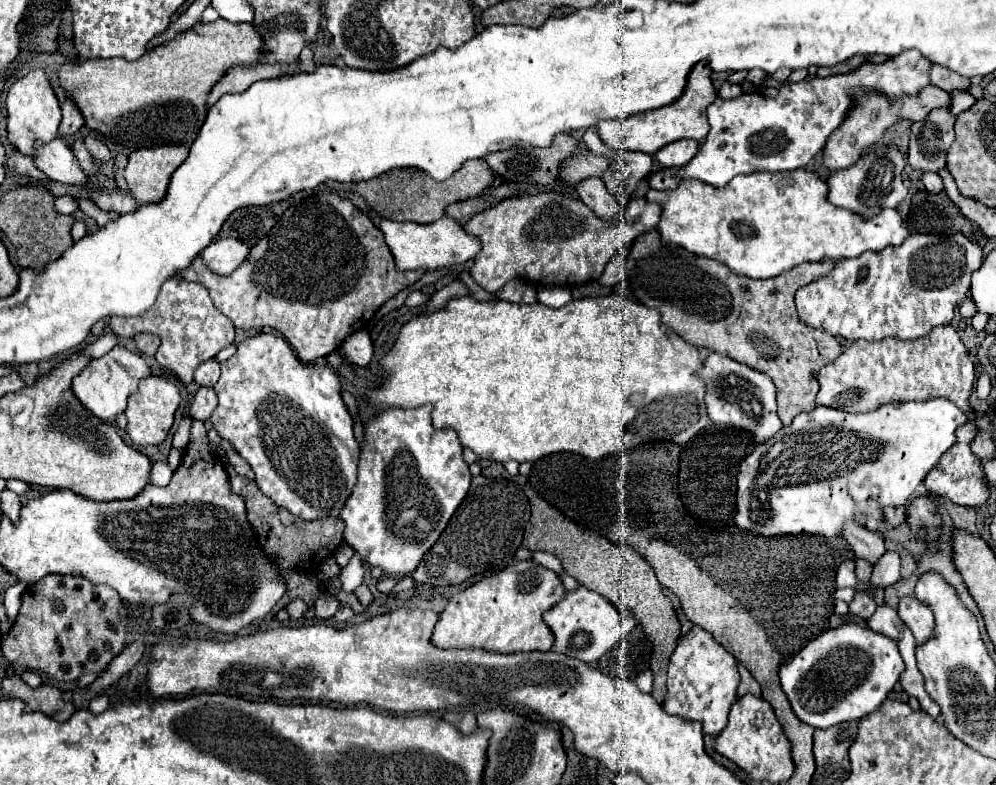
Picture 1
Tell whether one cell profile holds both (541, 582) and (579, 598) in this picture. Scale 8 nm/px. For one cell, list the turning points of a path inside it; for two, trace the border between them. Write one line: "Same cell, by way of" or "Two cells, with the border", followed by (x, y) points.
Two cells, with the border (551, 651), (555, 637), (551, 629), (543, 622), (542, 617), (547, 610), (550, 610), (559, 600), (563, 599), (563, 594), (566, 591)

